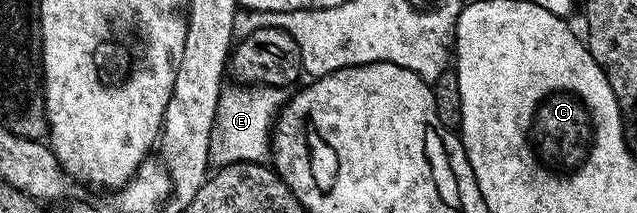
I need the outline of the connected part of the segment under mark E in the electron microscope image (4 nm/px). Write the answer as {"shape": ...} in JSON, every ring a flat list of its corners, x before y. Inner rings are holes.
{"shape":[[233,84,223,88,217,103,208,157,209,164,216,169,232,165,235,161,265,162,272,153,275,120,288,100,287,90,282,87]]}

